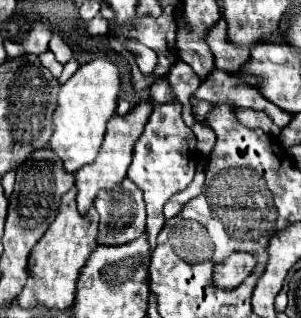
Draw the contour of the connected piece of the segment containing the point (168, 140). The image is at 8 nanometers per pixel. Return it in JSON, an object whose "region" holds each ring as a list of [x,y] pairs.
{"region":[[[153,102],[153,114],[145,126],[143,136],[135,144],[133,152],[133,162],[129,166],[127,176],[143,190],[145,204],[147,204],[147,234],[149,234],[149,244],[155,248],[155,238],[161,232],[165,218],[163,218],[163,206],[165,202],[185,190],[189,182],[195,176],[197,168],[197,154],[195,154],[195,134],[191,128],[185,126],[181,118],[181,104],[157,104]]]}

